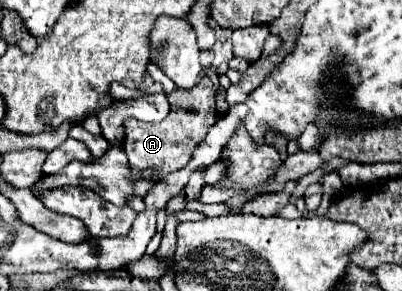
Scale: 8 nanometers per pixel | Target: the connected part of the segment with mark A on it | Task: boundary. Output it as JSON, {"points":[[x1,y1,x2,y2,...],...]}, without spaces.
{"points":[[203,77,193,89,171,93,171,111,161,123,139,123,129,119,125,123,125,153,133,173,145,177,161,177,177,171,189,163,195,147,205,139,207,131,215,125,215,87,209,77]]}

